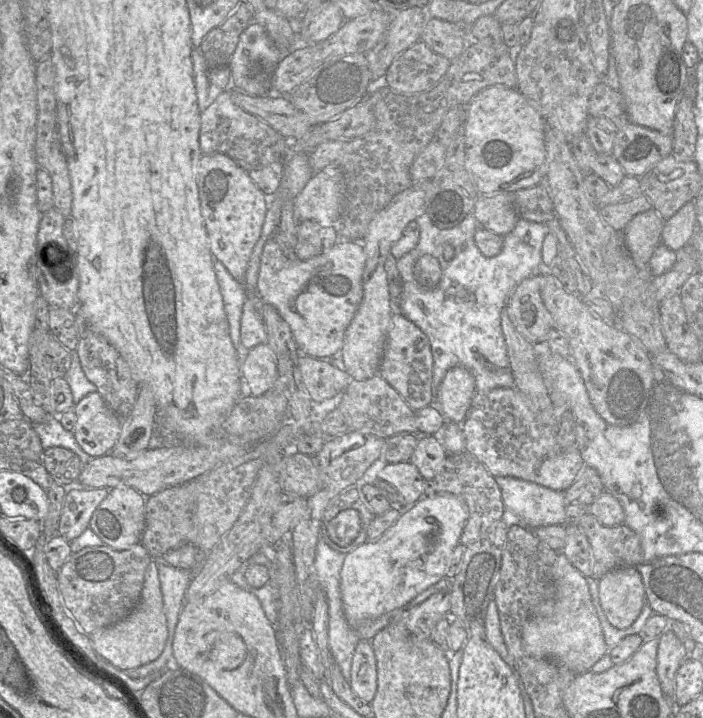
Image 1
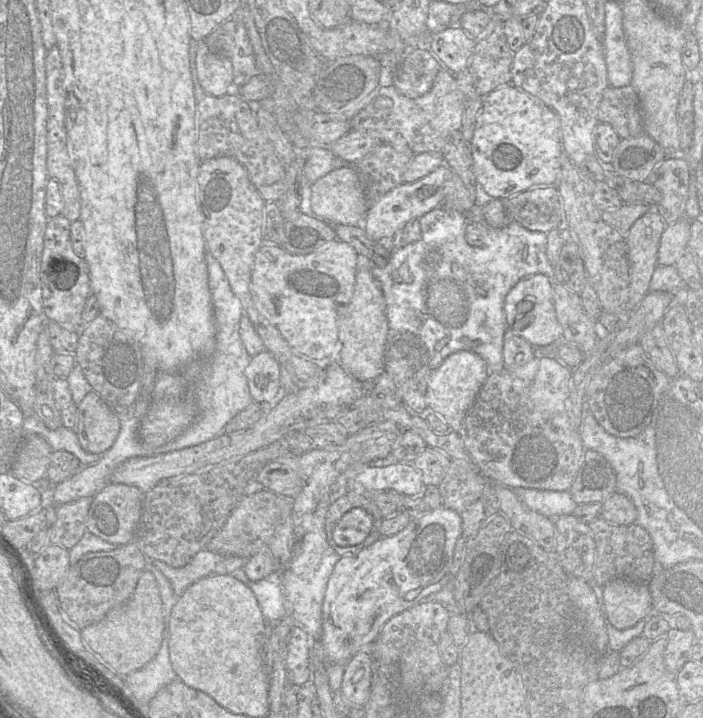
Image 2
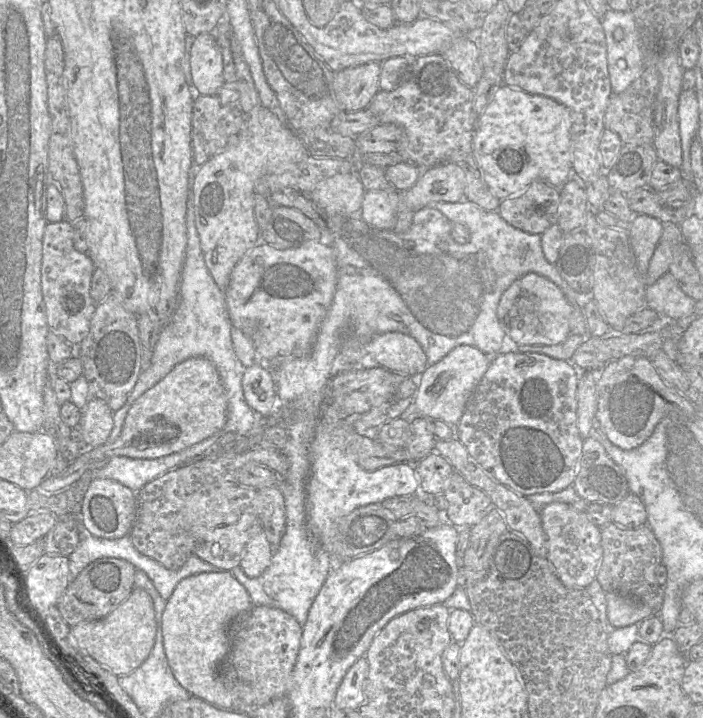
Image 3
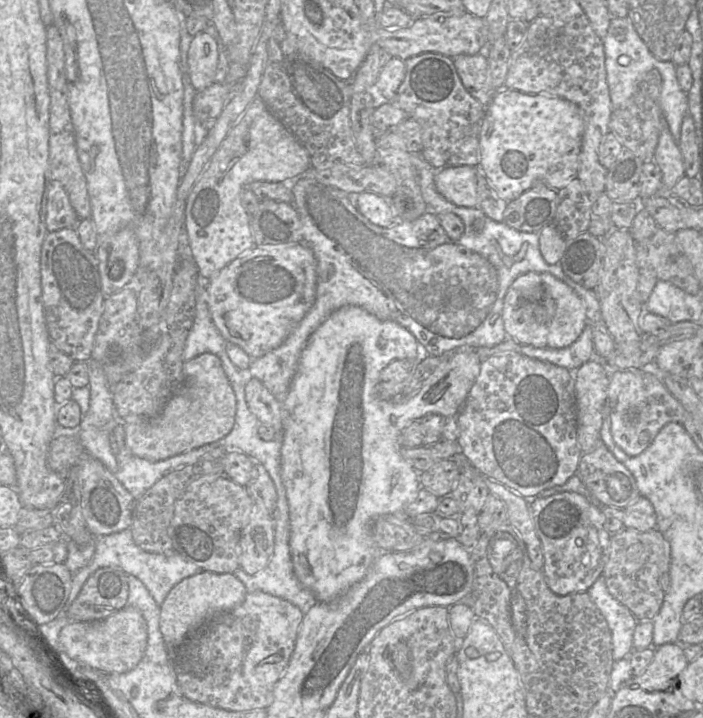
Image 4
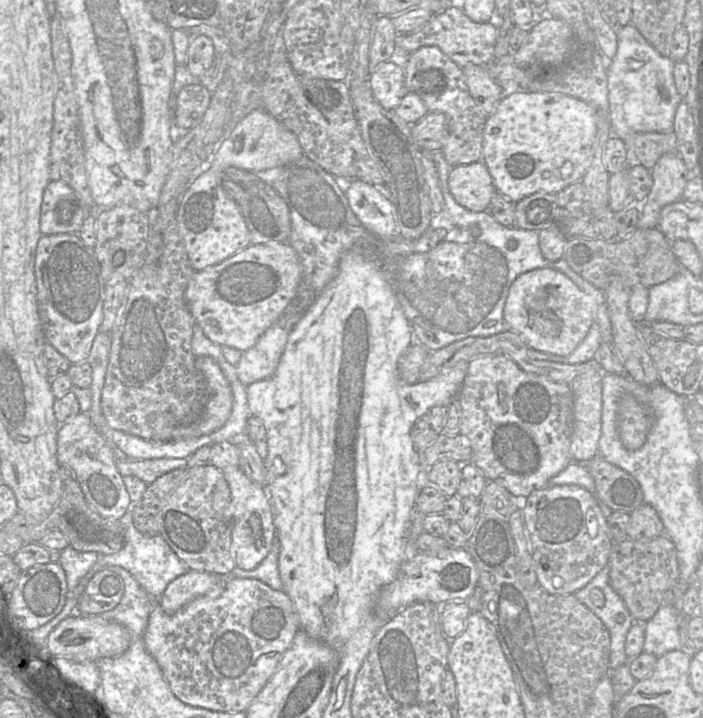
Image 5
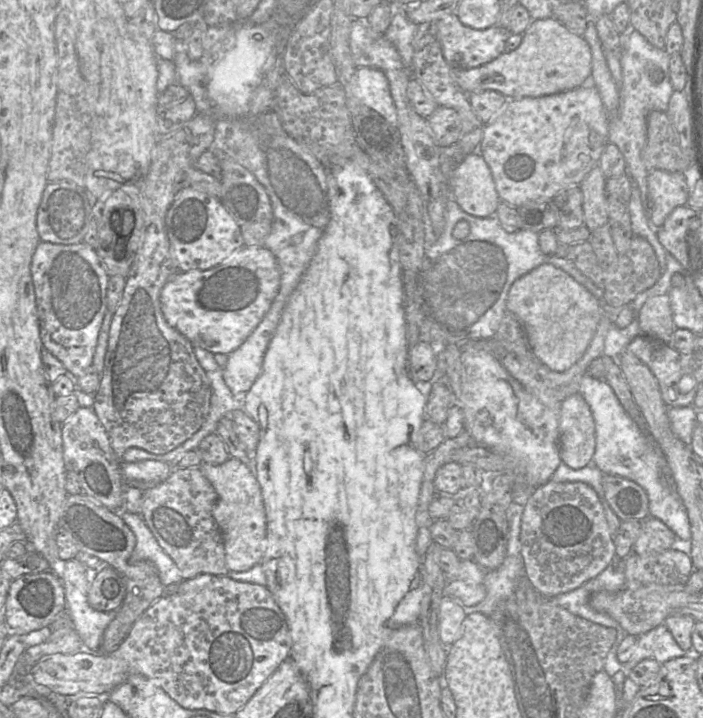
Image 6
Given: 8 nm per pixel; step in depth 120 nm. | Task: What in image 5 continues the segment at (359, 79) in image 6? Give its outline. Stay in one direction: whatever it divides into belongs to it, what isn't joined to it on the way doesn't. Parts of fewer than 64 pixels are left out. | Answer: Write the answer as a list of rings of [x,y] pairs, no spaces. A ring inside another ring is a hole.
[[[385,60],[372,69],[369,84],[374,98],[385,109],[394,110],[404,95],[405,70]]]

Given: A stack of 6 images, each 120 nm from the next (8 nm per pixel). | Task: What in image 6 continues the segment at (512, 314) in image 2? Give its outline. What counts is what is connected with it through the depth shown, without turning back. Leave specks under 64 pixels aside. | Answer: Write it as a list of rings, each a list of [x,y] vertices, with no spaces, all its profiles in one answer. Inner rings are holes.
[[[543,263],[512,283],[506,310],[522,324],[533,354],[551,370],[564,372],[586,352],[604,313],[604,305],[564,270]]]

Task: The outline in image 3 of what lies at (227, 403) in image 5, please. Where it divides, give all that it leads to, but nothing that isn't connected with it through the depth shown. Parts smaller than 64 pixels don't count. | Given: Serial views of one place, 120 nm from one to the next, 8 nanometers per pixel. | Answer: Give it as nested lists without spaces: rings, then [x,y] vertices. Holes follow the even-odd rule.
[[[192,357],[174,367],[161,381],[140,396],[129,409],[122,431],[113,443],[105,443],[97,447],[86,447],[70,462],[67,469],[57,476],[48,475],[39,488],[48,492],[66,490],[78,481],[84,473],[90,473],[104,467],[113,457],[126,456],[130,458],[154,459],[177,453],[189,446],[195,445],[222,430],[227,420],[227,393],[220,374],[211,360],[205,357]]]

